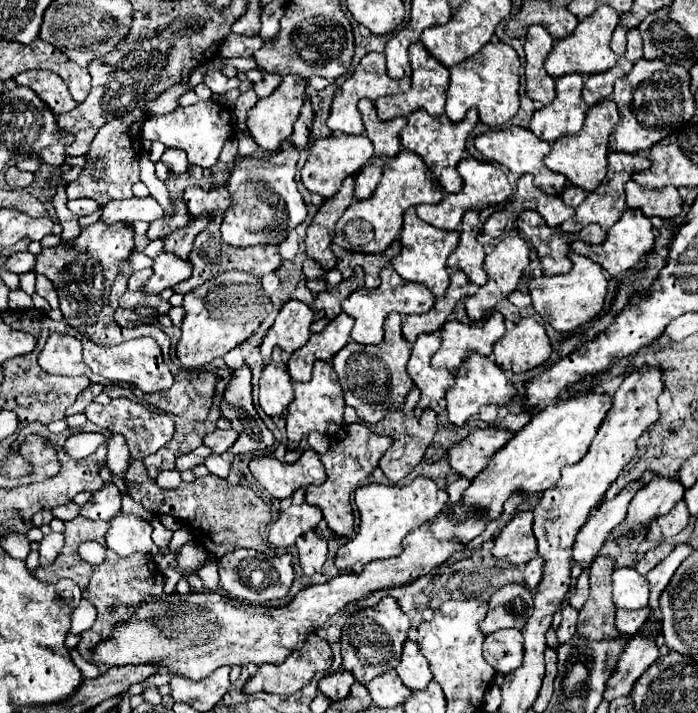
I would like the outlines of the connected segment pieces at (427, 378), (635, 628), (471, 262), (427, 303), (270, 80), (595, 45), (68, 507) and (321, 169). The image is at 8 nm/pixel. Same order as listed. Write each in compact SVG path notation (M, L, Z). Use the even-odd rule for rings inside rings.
M439 334L431 336L419 336L419 340L413 346L407 372L413 378L415 386L421 390L421 400L415 408L417 414L421 414L425 408L437 404L443 400L443 392L455 384L455 374L449 370L433 370L431 368L431 356L435 350L439 350L441 338Z
M645 608L643 610L617 610L615 624L627 636L639 632L641 626L645 624Z
M467 210L463 214L463 222L459 224L457 230L461 234L461 242L459 242L457 250L449 256L447 264L451 268L463 270L473 284L483 286L487 282L487 274L483 270L485 250L477 240L477 236L479 236L479 216L477 216L477 212Z
M385 266L381 272L381 284L373 290L369 288L357 288L345 302L343 312L355 318L355 326L351 330L351 338L359 344L379 344L383 342L383 320L391 312L399 314L425 314L435 304L435 296L423 286L415 282L403 280L391 266Z
M265 74L261 82L255 84L255 92L259 98L267 98L277 86L281 84L281 76L275 76L275 74Z
M601 6L597 8L591 16L583 18L575 32L563 40L559 40L551 54L545 60L545 70L553 76L565 76L565 74L599 74L599 72L607 72L617 64L617 56L611 52L609 42L613 36L615 26L619 24L619 12L615 12L611 6Z
M69 502L69 504L65 504L65 506L59 506L59 508L55 508L53 510L53 516L55 518L75 518L75 516L79 516L79 506L75 504L75 502Z
M333 134L323 140L315 140L309 148L309 158L301 170L301 182L309 192L315 192L323 198L331 198L339 192L341 182L347 176L357 174L373 156L373 144L367 136L347 136Z

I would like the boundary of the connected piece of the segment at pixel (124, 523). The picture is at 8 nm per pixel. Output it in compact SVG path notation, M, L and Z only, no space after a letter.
M119 512L109 522L109 550L113 550L119 556L129 556L133 552L145 552L145 554L157 554L157 546L151 540L151 524L135 514L123 514Z

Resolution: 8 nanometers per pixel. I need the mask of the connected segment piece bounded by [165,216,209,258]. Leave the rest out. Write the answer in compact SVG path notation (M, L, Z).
M199 216L195 220L191 220L187 226L171 232L169 236L165 236L165 252L169 254L175 254L179 258L187 258L191 254L191 248L193 248L193 242L195 242L195 236L207 228L209 220L207 216Z

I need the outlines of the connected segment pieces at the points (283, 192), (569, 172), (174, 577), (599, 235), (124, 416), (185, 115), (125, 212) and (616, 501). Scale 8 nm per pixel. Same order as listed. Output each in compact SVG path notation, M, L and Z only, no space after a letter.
M289 144L287 150L277 152L271 160L253 164L253 160L241 158L235 162L231 178L227 180L231 206L221 224L221 238L225 244L237 248L255 244L279 244L285 240L293 226L307 218L307 206L295 183L299 154L301 150Z
M601 100L599 104L589 108L589 112L585 116L585 124L579 130L579 134L563 136L553 144L551 152L545 158L547 168L567 176L567 180L571 184L575 184L577 188L583 188L585 192L595 190L603 182L605 172L607 172L607 152L609 152L607 142L609 142L609 134L613 132L617 122L619 122L617 104L613 100Z
M167 568L163 570L163 576L165 576L165 592L175 592L175 584L181 578L181 574L175 568Z
M591 224L579 232L579 238L589 244L601 244L605 240L605 236L607 236L607 232L603 228L599 228L599 224Z
M113 398L105 406L91 402L85 408L85 414L87 414L87 420L97 424L99 428L107 428L113 434L123 434L133 460L143 460L145 456L157 452L161 446L165 446L173 438L173 420L171 420L169 414L165 414L161 410L153 410L145 404L133 402L129 398Z
M203 100L187 108L177 108L171 114L153 114L143 122L143 128L141 128L143 140L159 140L167 148L185 150L189 162L199 164L203 170L213 168L217 164L219 152L231 136L233 136L231 110L215 100Z
M145 196L145 198L129 198L129 200L113 200L107 206L103 206L103 214L101 220L113 224L113 222L153 222L157 218L163 218L163 206L153 198L153 196Z
M645 472L643 478L627 484L613 500L605 500L599 504L599 508L593 512L593 516L587 520L587 524L581 528L575 546L573 546L573 560L587 568L591 566L593 558L597 556L601 544L607 540L611 528L621 524L627 516L627 504L631 502L631 496L643 486L647 486L653 478L657 478L655 472Z

